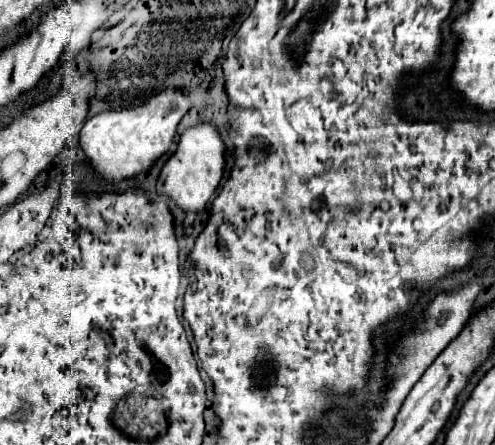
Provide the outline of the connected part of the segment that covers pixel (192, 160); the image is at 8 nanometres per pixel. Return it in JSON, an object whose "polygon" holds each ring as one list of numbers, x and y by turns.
{"polygon":[[199,124,189,128,181,134,175,154,161,168,159,180,155,184,157,196,167,196,183,212,201,212,223,178,223,152,225,144,221,142,215,126]]}

